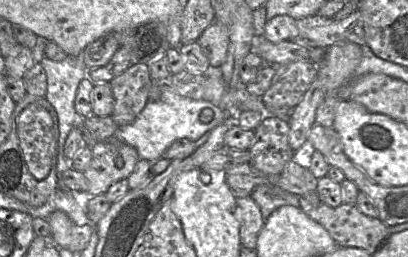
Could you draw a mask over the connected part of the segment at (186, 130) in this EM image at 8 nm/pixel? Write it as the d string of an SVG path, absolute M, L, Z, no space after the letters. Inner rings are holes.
M168 80L160 84L160 98L149 100L136 120L120 127L112 139L134 147L141 160L155 162L175 141L186 138L196 142L208 131L223 123L226 118L228 118L228 113L211 102L180 96L174 91ZM204 109L213 111L213 118L209 123L200 121L199 116Z

